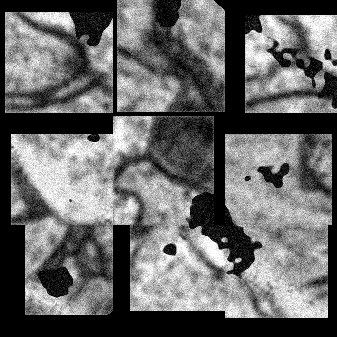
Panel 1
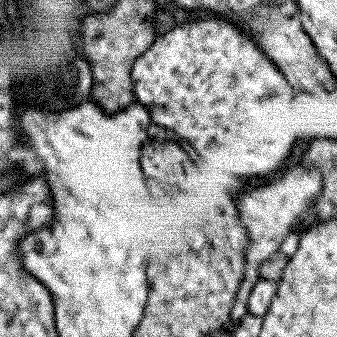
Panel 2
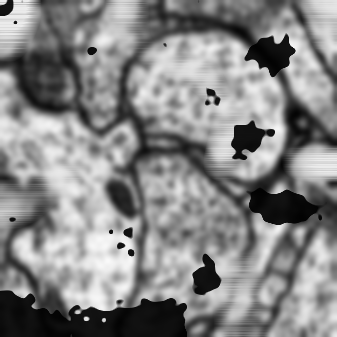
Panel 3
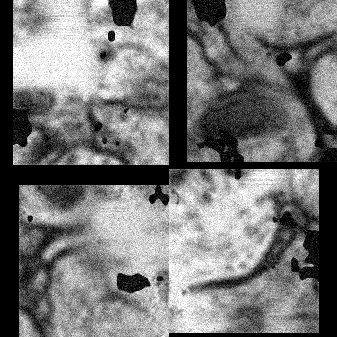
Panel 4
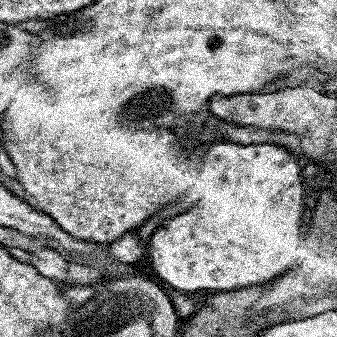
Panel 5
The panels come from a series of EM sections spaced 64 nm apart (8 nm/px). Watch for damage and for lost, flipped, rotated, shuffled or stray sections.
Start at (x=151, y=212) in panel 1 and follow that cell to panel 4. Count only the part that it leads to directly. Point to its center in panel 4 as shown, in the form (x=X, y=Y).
(x=157, y=159)

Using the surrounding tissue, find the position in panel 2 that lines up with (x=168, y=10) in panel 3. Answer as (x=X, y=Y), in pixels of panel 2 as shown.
(x=176, y=2)

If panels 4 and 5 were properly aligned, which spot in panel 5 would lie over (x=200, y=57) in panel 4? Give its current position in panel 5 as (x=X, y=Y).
(x=36, y=276)

